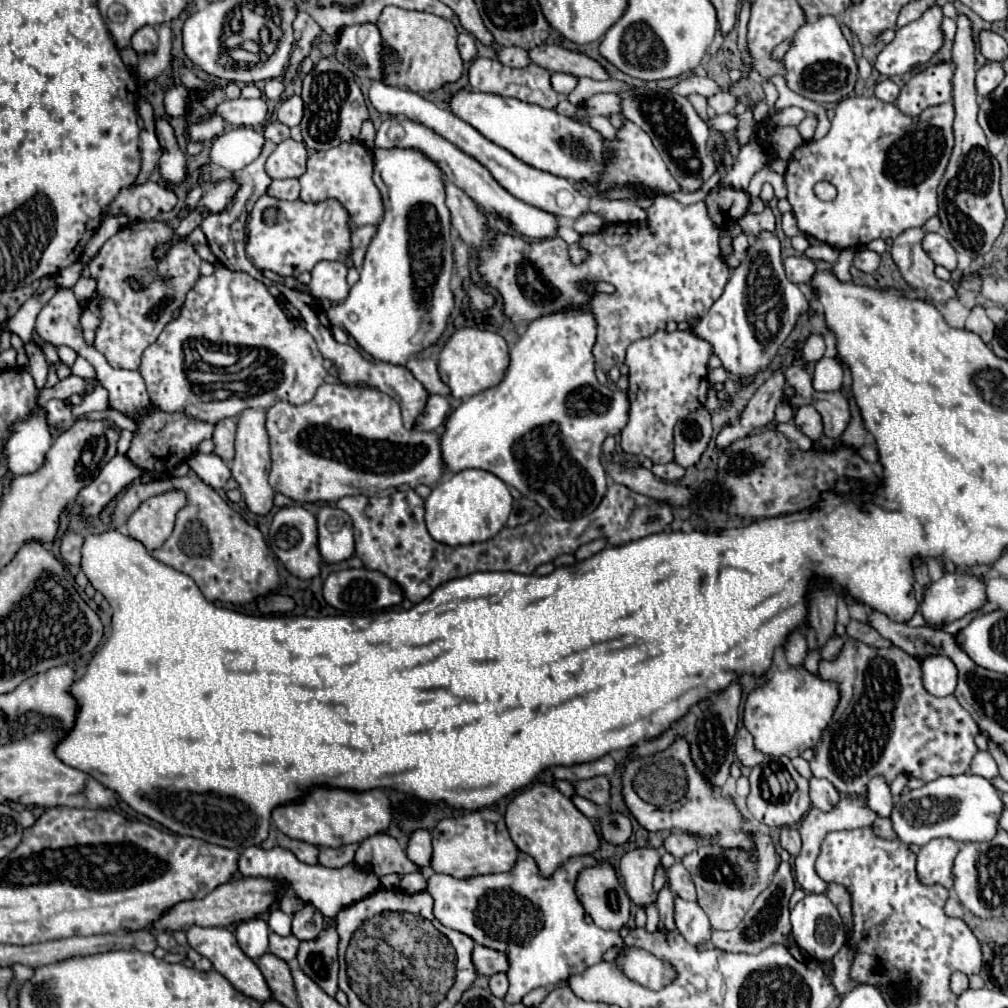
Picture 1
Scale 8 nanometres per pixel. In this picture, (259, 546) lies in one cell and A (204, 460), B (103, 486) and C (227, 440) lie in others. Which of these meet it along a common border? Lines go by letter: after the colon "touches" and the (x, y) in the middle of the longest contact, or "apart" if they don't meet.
A: touches (204, 482)
B: touches (126, 486)
C: apart

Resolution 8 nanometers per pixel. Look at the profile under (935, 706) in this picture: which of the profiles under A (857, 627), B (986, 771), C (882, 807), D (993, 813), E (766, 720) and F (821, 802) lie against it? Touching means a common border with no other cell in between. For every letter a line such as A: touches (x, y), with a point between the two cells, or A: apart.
A: touches (867, 643)
B: touches (971, 761)
C: touches (872, 778)
D: touches (947, 775)
E: touches (836, 706)
F: touches (828, 781)

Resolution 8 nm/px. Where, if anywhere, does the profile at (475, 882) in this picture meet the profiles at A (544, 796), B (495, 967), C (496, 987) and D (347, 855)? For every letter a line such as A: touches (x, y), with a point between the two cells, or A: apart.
A: touches (556, 868)
B: touches (496, 951)
C: touches (508, 985)
D: apart

